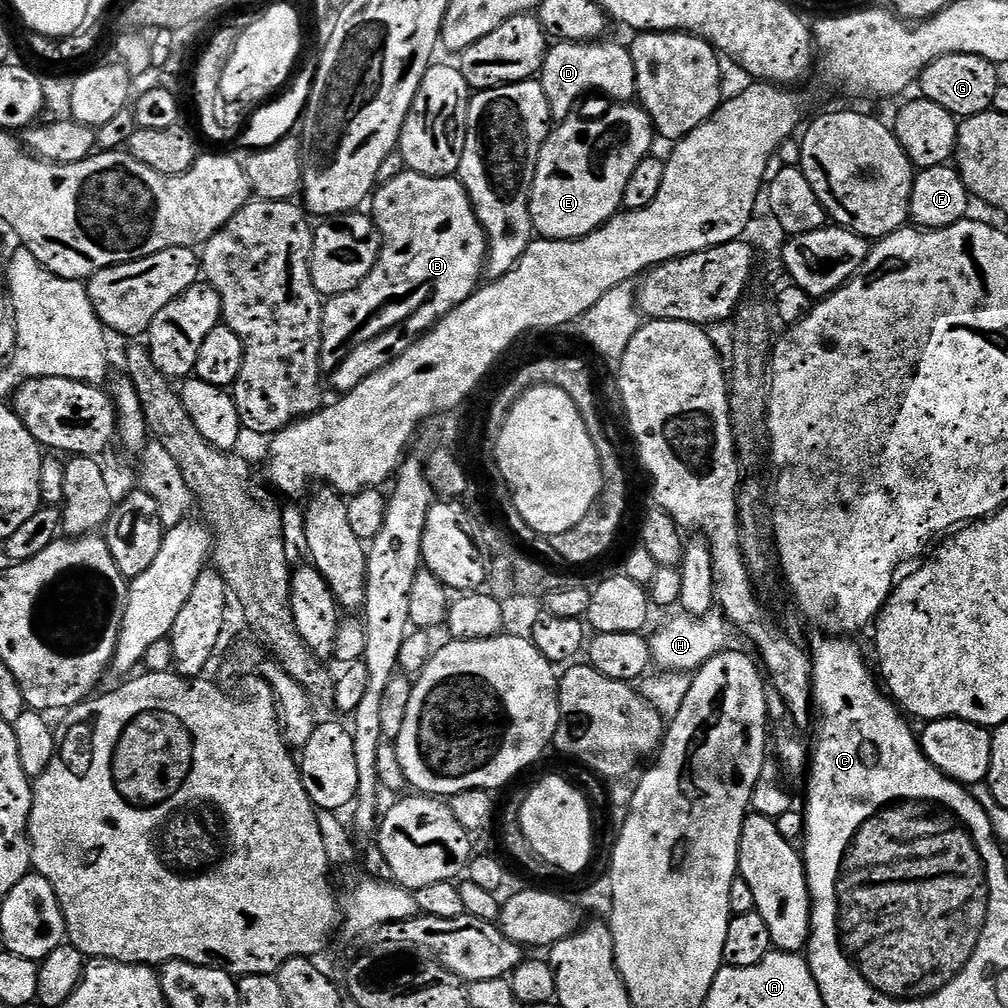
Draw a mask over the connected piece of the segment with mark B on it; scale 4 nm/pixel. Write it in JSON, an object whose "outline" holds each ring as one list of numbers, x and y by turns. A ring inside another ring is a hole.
{"outline":[[411,170,401,171,399,174,393,175,393,178,390,182,386,182,385,184,380,184,379,187,375,189,374,195,371,197,370,205,372,204,372,209,370,209,370,215,373,220,376,222,376,228,380,231,381,245,380,245,380,261,374,266,374,270,370,270,370,274,367,278,361,282,358,287,354,290,350,290,346,294,342,294,341,296,333,296,331,299,325,303,324,306,324,317,322,318,322,334,320,335,320,371,326,377,327,383,328,380,333,384,334,387,337,388,337,393,343,394,345,392,352,391,357,379,364,379,369,376,371,372,376,371,378,368,384,368,391,362,391,360,395,360,397,358,403,357,403,352,406,353,411,349,412,344,415,340,419,338,419,336,423,336,425,332,428,331,429,328,432,328,435,324,437,324,442,317,447,314,450,310,454,310,457,308,459,304,462,302,466,302,466,298,470,298,473,292,476,291,478,285,481,283,480,275,483,277,486,272,486,261,488,258,488,235,484,232,484,227,480,224,480,219,476,217,476,211,472,209,472,199,468,196,467,190,464,188,464,185,460,183,459,179,449,178,446,176,423,176,422,174,418,174,417,172]]}

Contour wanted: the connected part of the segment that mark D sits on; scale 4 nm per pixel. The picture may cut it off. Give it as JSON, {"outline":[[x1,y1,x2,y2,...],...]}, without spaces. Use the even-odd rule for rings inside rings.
{"outline":[[608,38,599,42,566,40,549,47,544,64,538,73,542,90,546,94,553,121,567,120,573,115,576,103,587,92,601,92,612,102,628,102,636,96,636,75,631,51,620,44,611,44]]}

